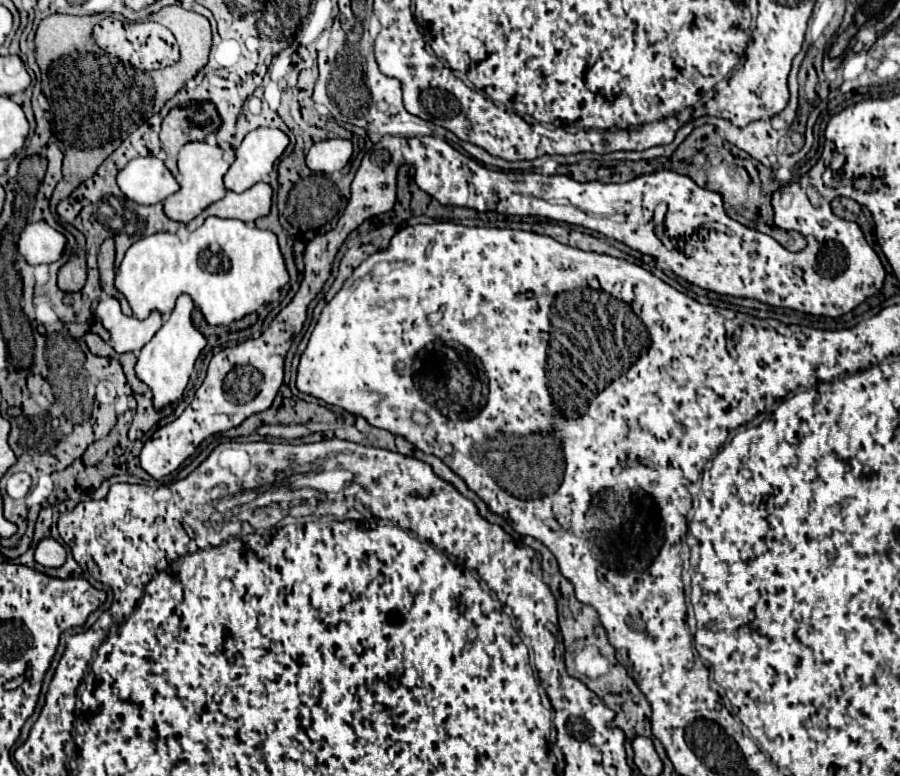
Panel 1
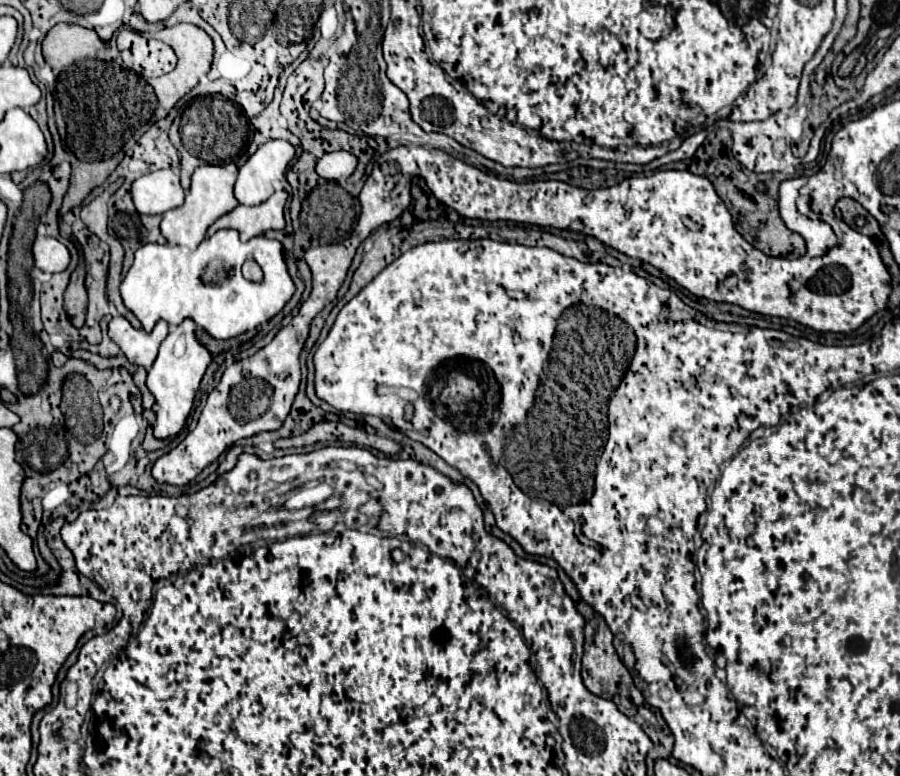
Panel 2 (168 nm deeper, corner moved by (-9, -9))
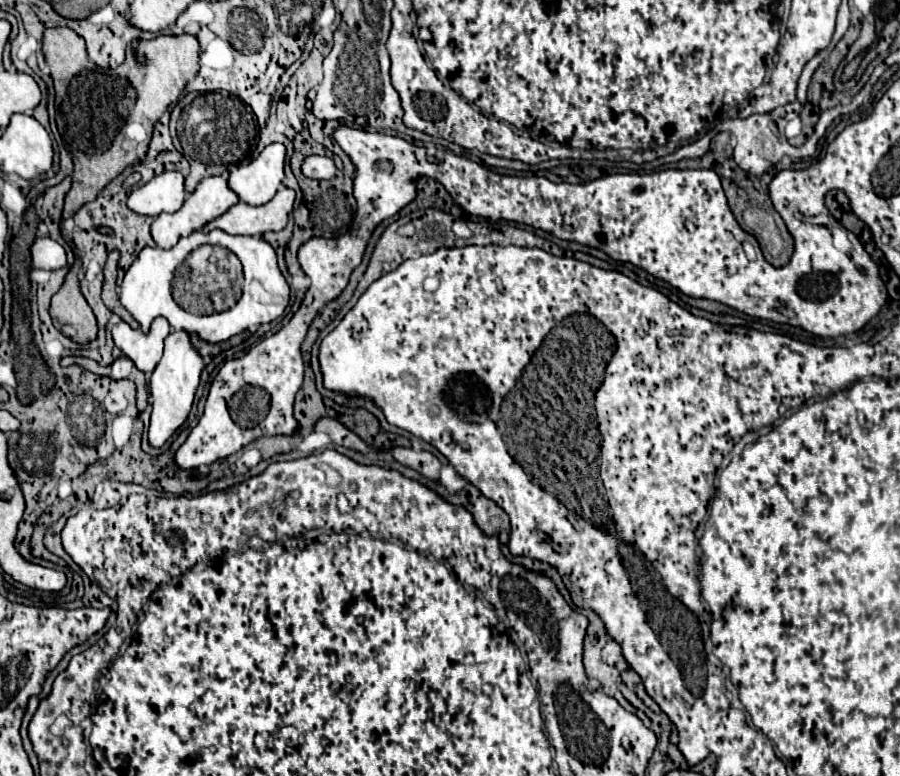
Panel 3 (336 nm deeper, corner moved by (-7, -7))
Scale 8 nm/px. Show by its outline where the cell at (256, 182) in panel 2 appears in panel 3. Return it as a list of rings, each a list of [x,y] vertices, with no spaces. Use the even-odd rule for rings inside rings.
[[[285,145],[265,147],[249,165],[229,165],[229,187],[247,205],[265,205],[283,186]]]

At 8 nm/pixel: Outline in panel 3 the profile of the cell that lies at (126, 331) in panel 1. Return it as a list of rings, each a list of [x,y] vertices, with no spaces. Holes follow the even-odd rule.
[[[157,317],[151,325],[151,331],[145,335],[141,331],[131,329],[127,323],[119,323],[113,327],[113,341],[115,345],[123,351],[123,355],[127,355],[137,369],[141,369],[143,373],[151,373],[163,353],[163,341],[169,335],[169,323],[165,317]]]

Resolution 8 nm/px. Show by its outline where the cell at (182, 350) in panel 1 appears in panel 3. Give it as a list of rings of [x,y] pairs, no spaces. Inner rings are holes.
[[[173,331],[165,339],[165,351],[151,375],[149,391],[151,391],[151,425],[149,425],[149,445],[151,447],[163,447],[173,433],[185,423],[195,391],[201,381],[201,371],[203,371],[203,359],[201,355],[193,349],[189,335],[185,331]]]

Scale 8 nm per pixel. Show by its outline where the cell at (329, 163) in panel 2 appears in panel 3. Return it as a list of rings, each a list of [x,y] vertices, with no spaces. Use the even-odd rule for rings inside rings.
[[[309,155],[309,157],[305,157],[301,171],[309,179],[331,179],[331,177],[335,177],[337,167],[335,167],[333,159],[329,159],[329,157]]]

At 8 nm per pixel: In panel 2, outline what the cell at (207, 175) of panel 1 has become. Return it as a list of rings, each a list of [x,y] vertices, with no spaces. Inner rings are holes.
[[[199,165],[191,177],[191,187],[189,187],[189,195],[185,197],[185,203],[177,209],[171,209],[163,215],[161,221],[161,233],[169,243],[175,245],[187,245],[191,249],[195,249],[203,237],[207,227],[217,221],[221,215],[229,213],[231,209],[235,209],[239,205],[239,201],[233,197],[233,183],[235,183],[235,173],[227,171],[225,165]]]

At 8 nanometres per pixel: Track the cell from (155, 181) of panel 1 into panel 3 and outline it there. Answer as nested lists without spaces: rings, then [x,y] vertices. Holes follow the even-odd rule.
[[[165,171],[147,185],[135,187],[127,207],[139,215],[157,217],[159,213],[175,213],[185,201],[185,177],[177,171]]]

